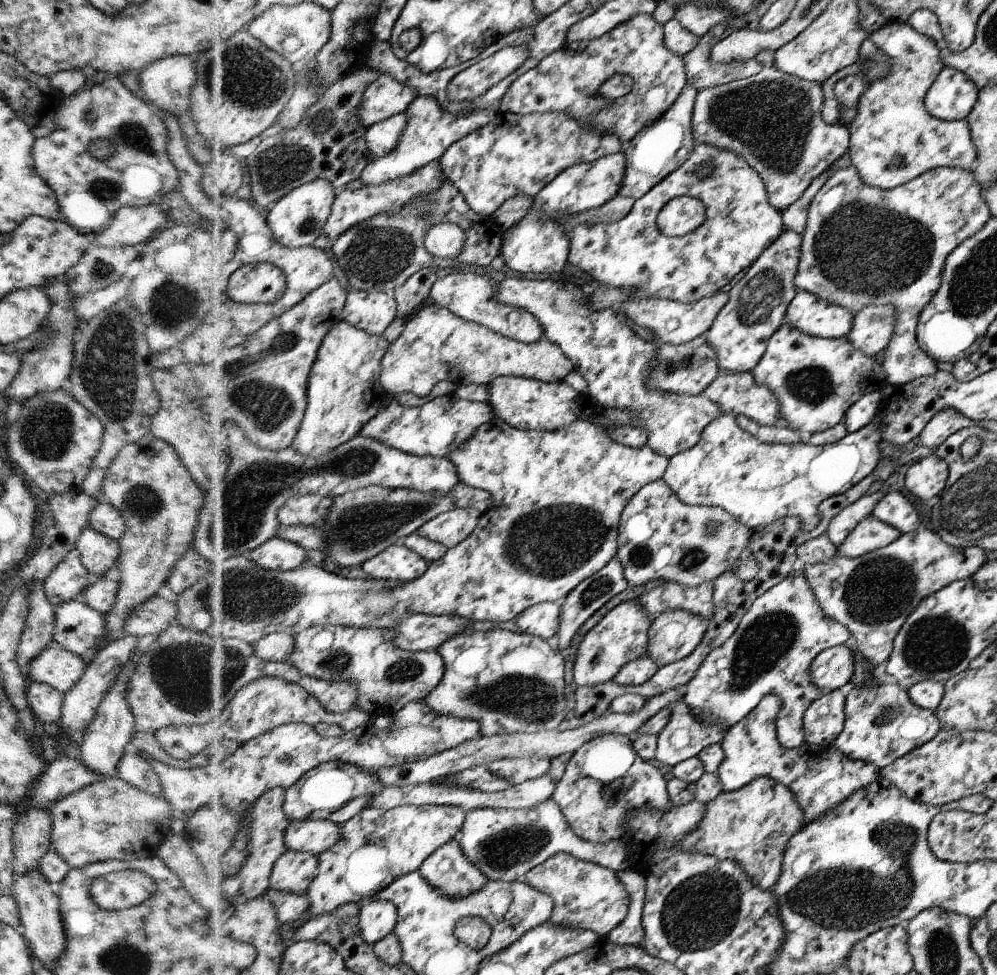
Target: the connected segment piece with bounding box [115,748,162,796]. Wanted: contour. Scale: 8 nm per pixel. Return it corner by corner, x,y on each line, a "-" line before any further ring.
127,748
122,755
120,762
116,767
116,777
120,777
124,782
136,786
142,792
160,796
162,794
162,785
160,778
148,760
144,760
138,752

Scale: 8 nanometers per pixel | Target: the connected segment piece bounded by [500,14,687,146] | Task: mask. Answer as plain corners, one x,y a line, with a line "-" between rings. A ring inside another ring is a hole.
638,14
632,16
628,22
616,26
614,30
604,34
598,40
590,40
589,43
570,44
566,48
559,49
551,54
548,62
540,68
531,68
528,72
518,76
506,90
502,102
500,102
500,112
506,114
547,113
566,112
570,118
574,118
580,126
590,128
590,132
598,134
614,134
618,136
620,144
626,146
636,138
643,129
656,122
668,112
668,108
676,102
676,98
683,93
687,79
684,68
683,56
674,54
667,46
664,46
664,27
658,23
650,14
-
612,76
630,76
632,78
632,90
626,96
620,96
618,100
606,100
600,96
600,86
608,82

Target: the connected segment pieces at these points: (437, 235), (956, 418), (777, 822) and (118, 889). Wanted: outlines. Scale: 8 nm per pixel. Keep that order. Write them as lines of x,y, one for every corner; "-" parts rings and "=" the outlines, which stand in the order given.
456,223
436,224
426,238
428,250
435,256
445,259
449,263
452,259
460,260
460,252
467,242
464,230
=
946,408
942,412
936,414
931,418
931,422
924,426
923,432
919,435
922,447
927,446
936,450
948,436
952,436
954,432
966,427
976,426
978,423
970,418
966,418
964,414
=
758,778
735,792
723,791
714,801
705,804
700,826
679,843
686,852
735,860
744,868
755,887
771,890
782,876
783,857
787,845
804,824
804,811
796,793
772,778
=
126,869
96,878
92,882
90,896
100,908
124,910
148,900
156,889
156,880
152,874

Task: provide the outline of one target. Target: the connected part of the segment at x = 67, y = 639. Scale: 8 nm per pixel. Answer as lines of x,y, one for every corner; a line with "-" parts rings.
76,600
54,608
52,638
64,650
78,656
98,646
106,636
106,618
97,610

